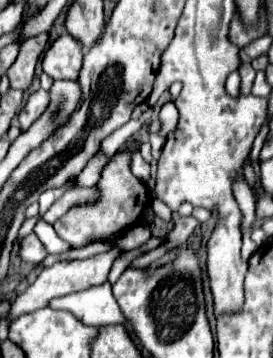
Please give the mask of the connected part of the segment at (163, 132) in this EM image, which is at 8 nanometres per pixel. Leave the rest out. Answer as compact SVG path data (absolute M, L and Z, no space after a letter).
M166 103L162 109L160 109L160 121L162 121L162 127L158 131L160 137L168 137L176 131L176 125L178 125L178 111L174 107L174 103Z

